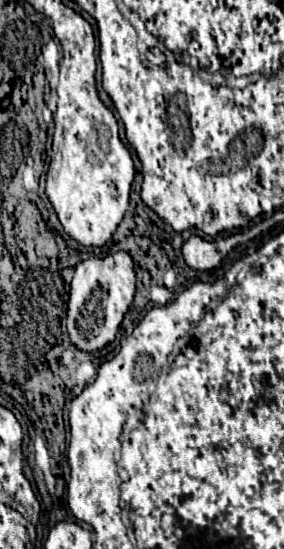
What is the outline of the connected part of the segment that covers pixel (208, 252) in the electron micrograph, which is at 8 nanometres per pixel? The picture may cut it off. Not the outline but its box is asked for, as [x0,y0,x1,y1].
[182,235,222,271]

